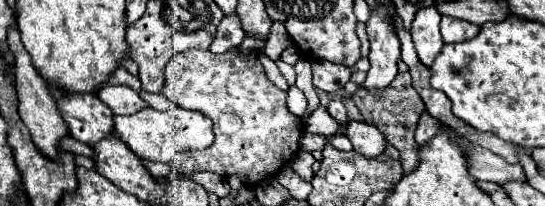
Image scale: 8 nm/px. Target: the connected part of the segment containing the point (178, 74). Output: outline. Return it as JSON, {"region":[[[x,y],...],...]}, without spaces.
{"region":[[[236,47],[226,55],[196,49],[178,53],[166,67],[166,87],[162,93],[184,109],[206,113],[214,123],[216,137],[208,149],[178,153],[172,159],[170,165],[180,175],[212,171],[226,177],[236,173],[244,185],[254,187],[276,175],[300,149],[302,121],[286,107],[288,93],[266,77],[256,49],[242,51]]]}

